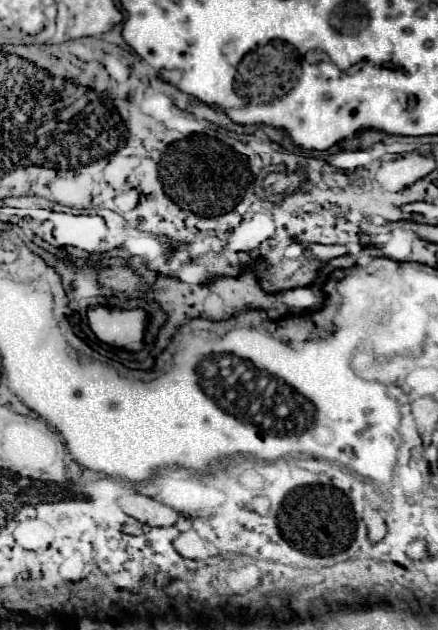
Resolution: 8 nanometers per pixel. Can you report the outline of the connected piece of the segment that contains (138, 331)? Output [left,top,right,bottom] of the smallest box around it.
[88,304,150,352]

